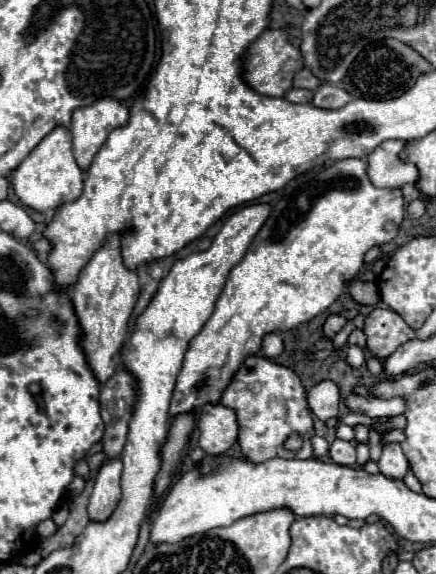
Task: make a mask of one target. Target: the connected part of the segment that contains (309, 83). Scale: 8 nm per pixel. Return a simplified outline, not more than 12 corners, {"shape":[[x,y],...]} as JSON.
{"shape":[[302,67],[294,79],[292,87],[316,89],[320,81]]}

